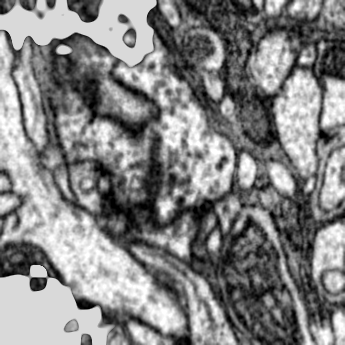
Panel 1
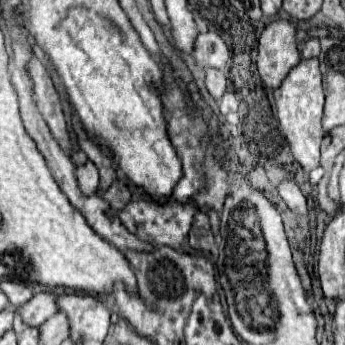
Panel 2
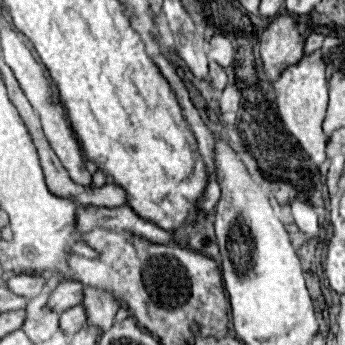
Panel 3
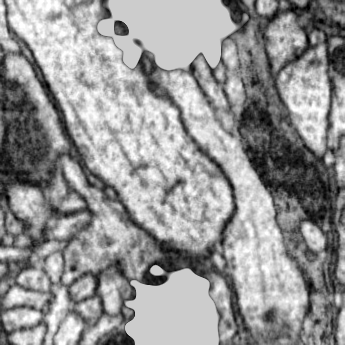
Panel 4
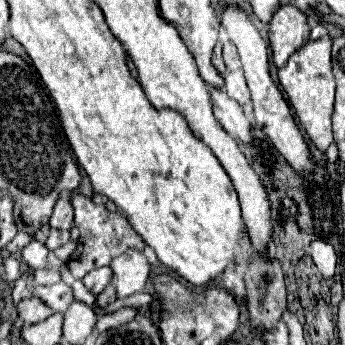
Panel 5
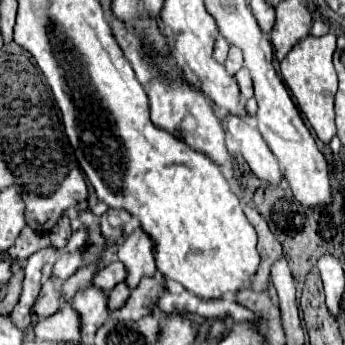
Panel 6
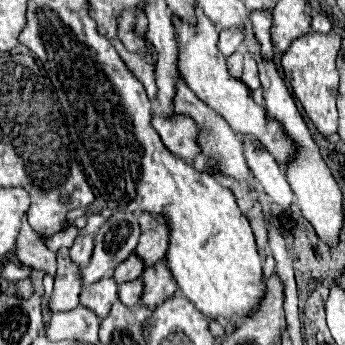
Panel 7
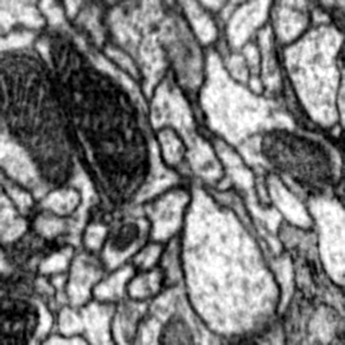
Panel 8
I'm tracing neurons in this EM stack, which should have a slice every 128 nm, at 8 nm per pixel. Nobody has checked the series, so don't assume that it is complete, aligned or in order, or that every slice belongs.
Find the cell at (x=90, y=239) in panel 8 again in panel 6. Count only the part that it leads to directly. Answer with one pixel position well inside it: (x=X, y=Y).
(x=69, y=263)

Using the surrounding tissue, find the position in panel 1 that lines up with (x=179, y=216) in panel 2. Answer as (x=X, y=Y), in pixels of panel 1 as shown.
(x=179, y=216)

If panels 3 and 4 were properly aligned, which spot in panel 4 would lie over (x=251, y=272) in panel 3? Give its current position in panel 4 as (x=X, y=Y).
(x=251, y=272)

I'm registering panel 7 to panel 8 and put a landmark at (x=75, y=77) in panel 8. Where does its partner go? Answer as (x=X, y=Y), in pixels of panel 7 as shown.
(x=75, y=77)

